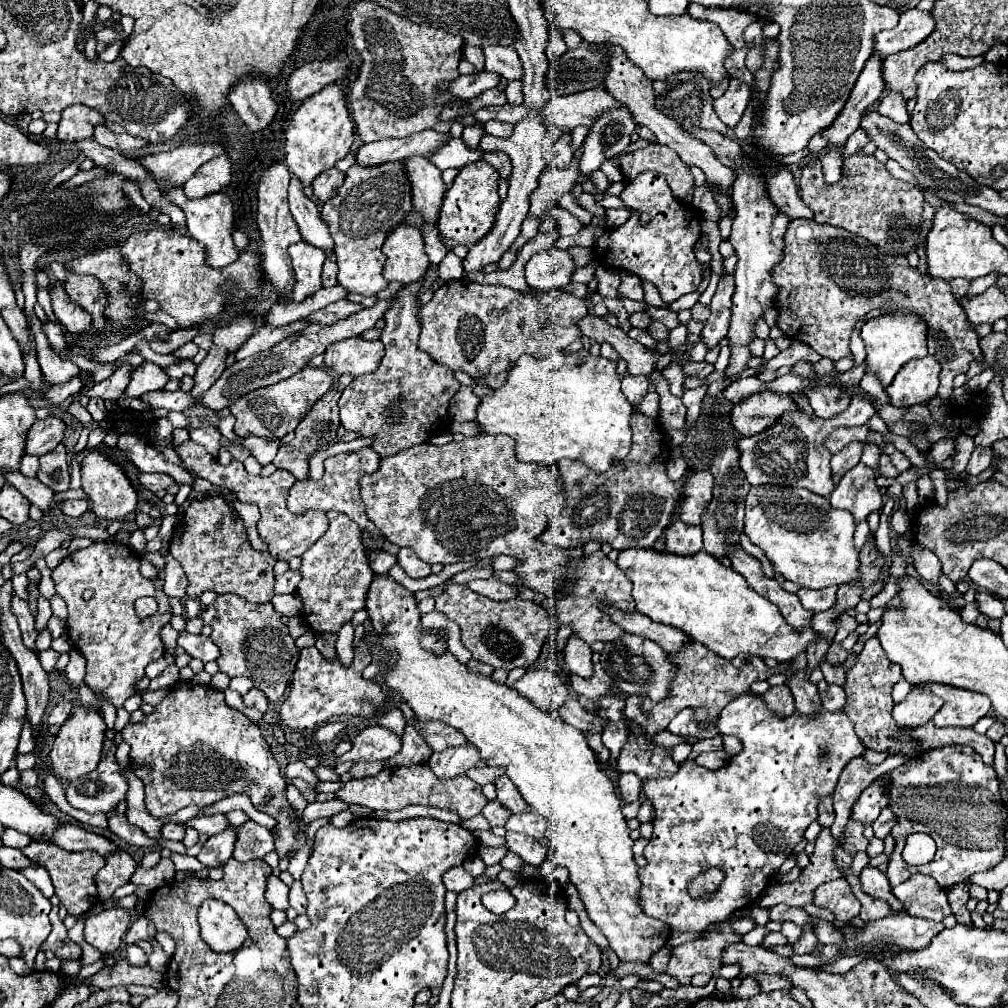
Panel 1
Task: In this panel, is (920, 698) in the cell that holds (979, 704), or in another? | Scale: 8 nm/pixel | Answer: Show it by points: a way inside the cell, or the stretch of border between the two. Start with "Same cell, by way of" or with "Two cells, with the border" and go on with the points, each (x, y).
Two cells, with the border (923, 687), (924, 689), (930, 690), (932, 693), (934, 693), (934, 695), (937, 695), (943, 701), (942, 708), (932, 717), (932, 720)

